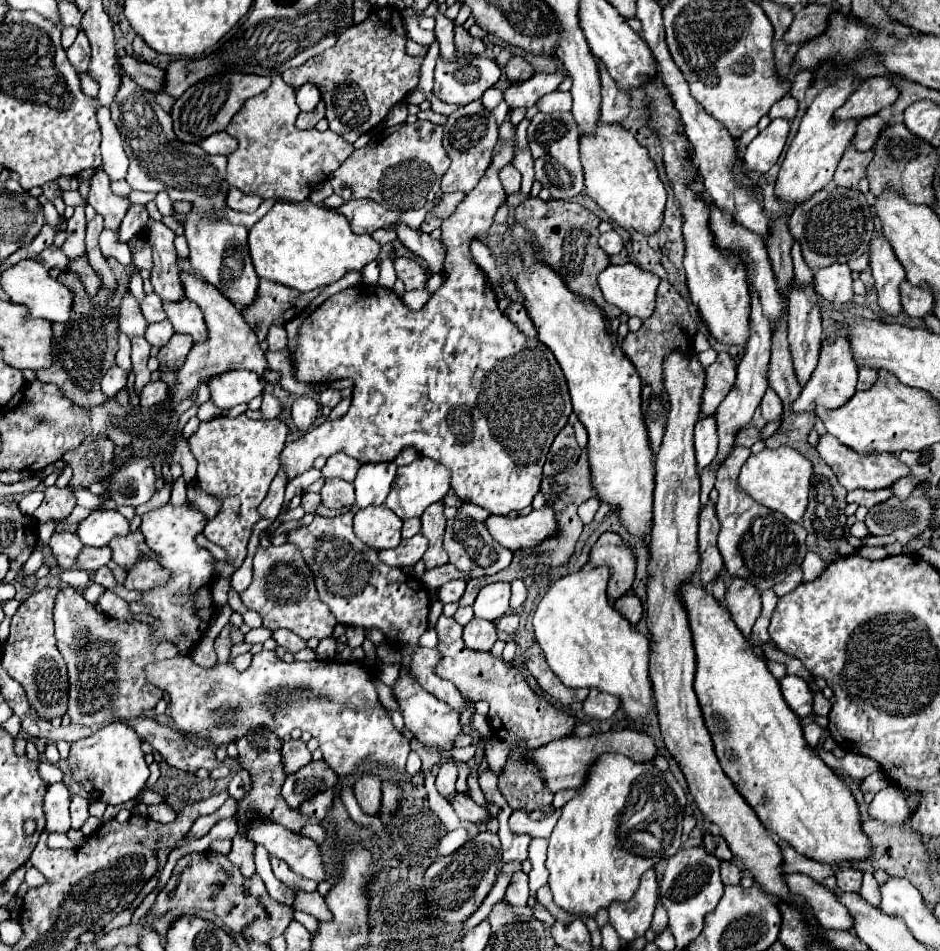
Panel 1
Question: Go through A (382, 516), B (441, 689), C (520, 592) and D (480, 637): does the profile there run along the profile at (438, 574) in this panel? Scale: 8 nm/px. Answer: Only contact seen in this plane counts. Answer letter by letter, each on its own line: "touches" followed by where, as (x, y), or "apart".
A: apart
B: touches (422, 585)
C: apart
D: apart

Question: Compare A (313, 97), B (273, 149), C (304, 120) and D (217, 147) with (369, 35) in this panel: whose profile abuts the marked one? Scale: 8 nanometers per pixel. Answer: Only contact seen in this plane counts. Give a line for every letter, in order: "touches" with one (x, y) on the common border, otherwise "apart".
A: touches (312, 84)
B: touches (339, 135)
C: touches (325, 107)
D: apart

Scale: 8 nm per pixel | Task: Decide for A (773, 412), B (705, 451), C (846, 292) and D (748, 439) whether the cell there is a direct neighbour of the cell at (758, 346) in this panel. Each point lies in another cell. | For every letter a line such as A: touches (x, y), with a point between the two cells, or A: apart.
A: touches (762, 396)
B: touches (717, 439)
C: apart
D: touches (737, 433)

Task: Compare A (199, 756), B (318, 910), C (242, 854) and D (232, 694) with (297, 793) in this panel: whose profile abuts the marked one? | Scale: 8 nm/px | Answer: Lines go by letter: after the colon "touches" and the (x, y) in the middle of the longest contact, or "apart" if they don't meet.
A: apart
B: apart
C: apart
D: touches (330, 767)

